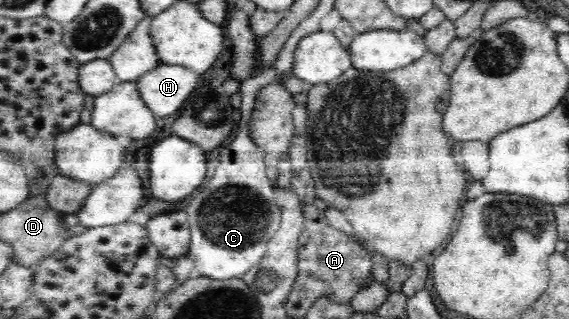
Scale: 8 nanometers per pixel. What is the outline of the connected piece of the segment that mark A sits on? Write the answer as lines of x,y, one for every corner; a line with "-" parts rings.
308,167
295,174
291,182
292,189
300,198
304,226
298,239
298,277
288,298
319,299
329,296
331,299
353,299
361,288
375,281
371,272
371,254
353,237
329,225
325,212
315,207
316,185

